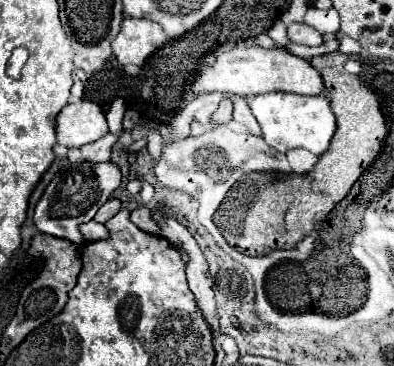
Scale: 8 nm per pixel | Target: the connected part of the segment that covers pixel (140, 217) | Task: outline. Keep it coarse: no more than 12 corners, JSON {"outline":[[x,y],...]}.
{"outline":[[147,207],[131,211],[131,221],[143,231],[157,233]]}

